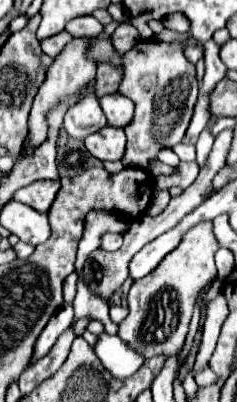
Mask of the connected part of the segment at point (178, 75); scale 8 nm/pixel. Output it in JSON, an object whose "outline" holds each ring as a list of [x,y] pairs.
{"outline":[[[110,38],[90,40],[86,56],[96,64],[110,62],[116,68],[122,68],[122,82],[118,92],[128,96],[136,104],[134,120],[124,128],[128,136],[126,154],[122,158],[124,166],[146,168],[148,160],[154,160],[162,148],[172,148],[182,142],[198,98],[196,66],[182,54],[184,46],[188,44],[196,44],[196,40],[190,38],[186,44],[140,40],[128,52],[120,54]]]}

